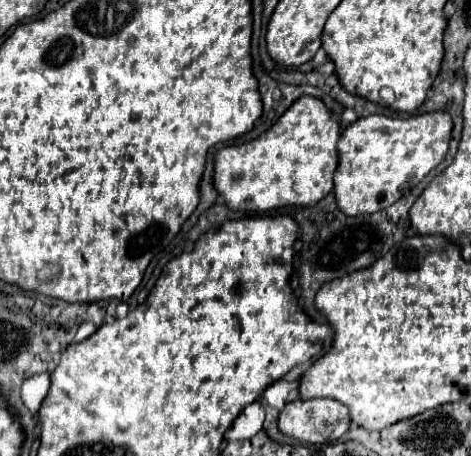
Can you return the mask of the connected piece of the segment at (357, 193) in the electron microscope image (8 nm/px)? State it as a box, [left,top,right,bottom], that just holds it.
[334,113,450,217]

